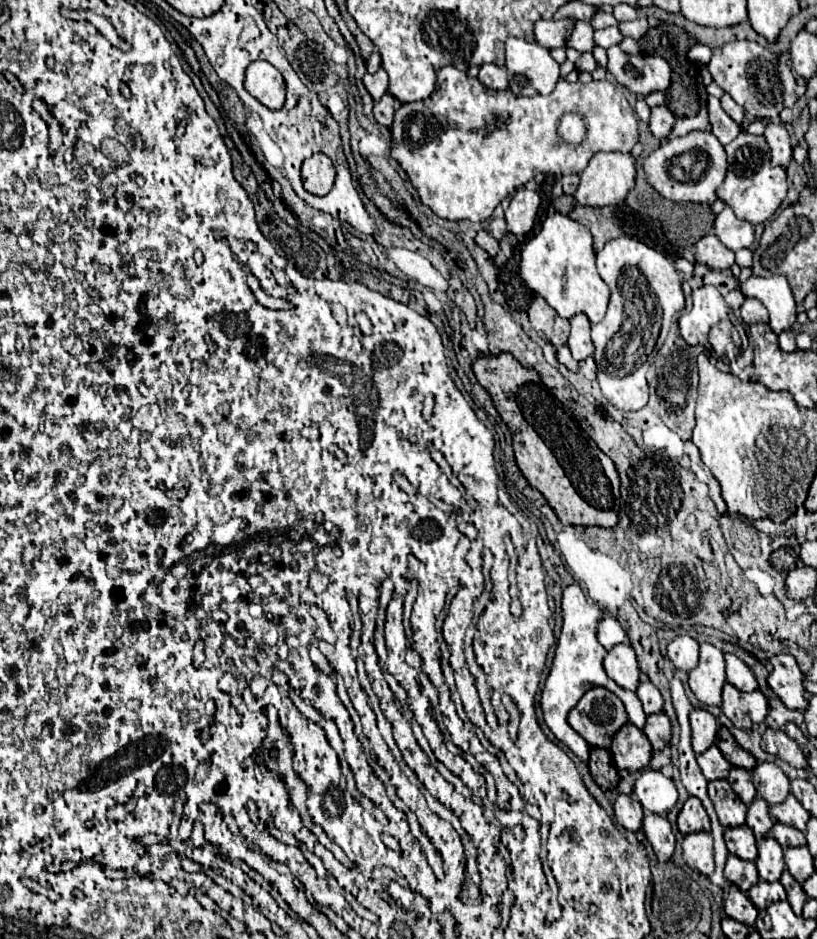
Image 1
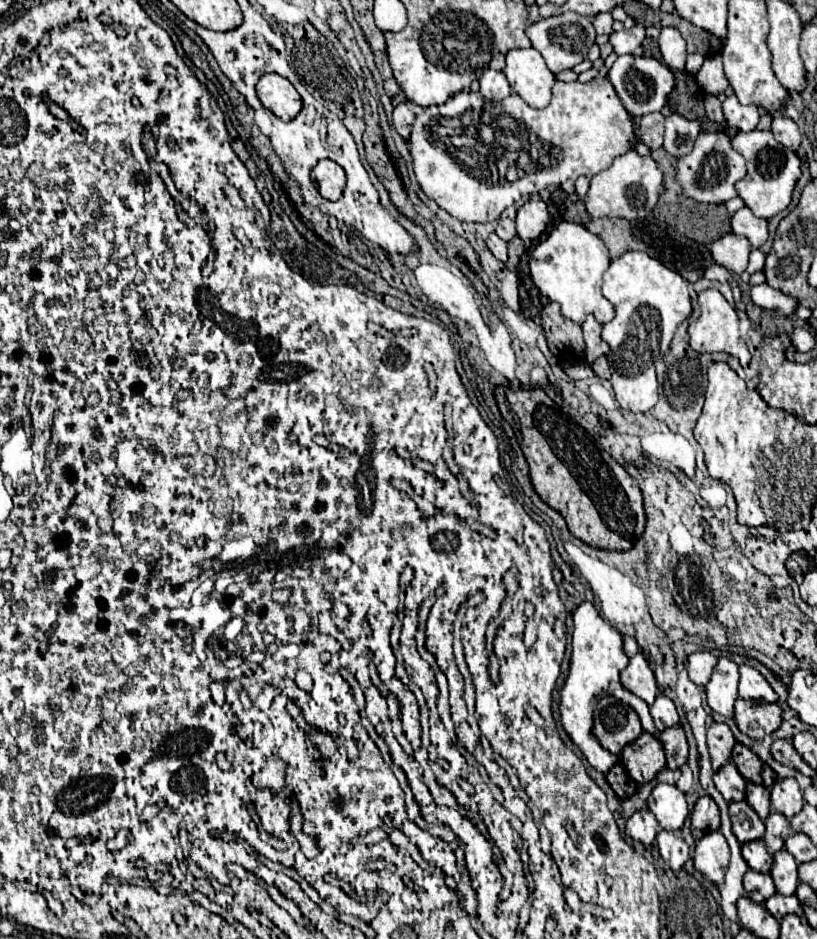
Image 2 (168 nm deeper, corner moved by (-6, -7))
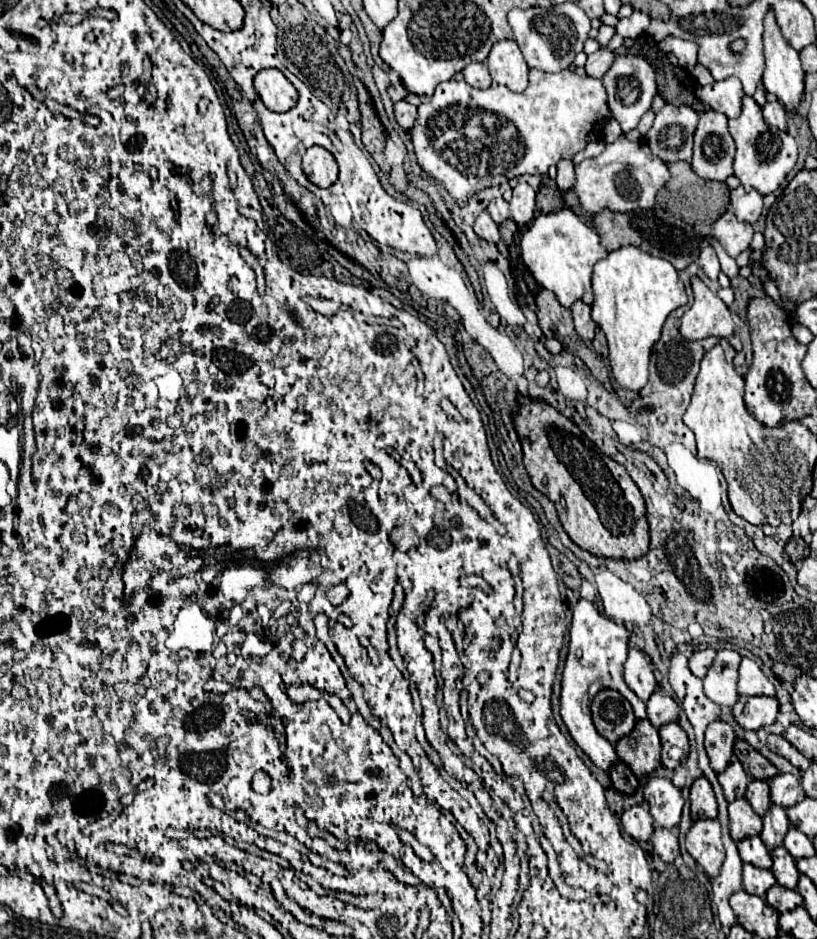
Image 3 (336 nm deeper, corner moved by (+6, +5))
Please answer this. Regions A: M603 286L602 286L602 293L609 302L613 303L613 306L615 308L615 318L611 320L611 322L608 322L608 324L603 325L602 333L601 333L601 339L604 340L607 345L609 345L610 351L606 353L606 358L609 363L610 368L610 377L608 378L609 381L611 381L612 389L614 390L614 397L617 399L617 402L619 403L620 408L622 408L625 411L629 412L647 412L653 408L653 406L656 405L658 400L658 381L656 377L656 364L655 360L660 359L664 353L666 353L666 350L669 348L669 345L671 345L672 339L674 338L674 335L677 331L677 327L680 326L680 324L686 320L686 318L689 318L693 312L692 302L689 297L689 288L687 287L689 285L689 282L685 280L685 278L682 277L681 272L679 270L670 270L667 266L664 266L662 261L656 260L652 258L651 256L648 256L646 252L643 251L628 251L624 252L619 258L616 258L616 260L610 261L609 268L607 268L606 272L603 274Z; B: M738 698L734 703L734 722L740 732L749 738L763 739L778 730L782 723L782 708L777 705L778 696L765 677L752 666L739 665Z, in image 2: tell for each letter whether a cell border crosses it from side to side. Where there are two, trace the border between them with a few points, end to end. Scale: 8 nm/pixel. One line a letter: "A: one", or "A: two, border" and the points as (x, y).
A: one
B: two, border (738, 697), (757, 700), (776, 703)

